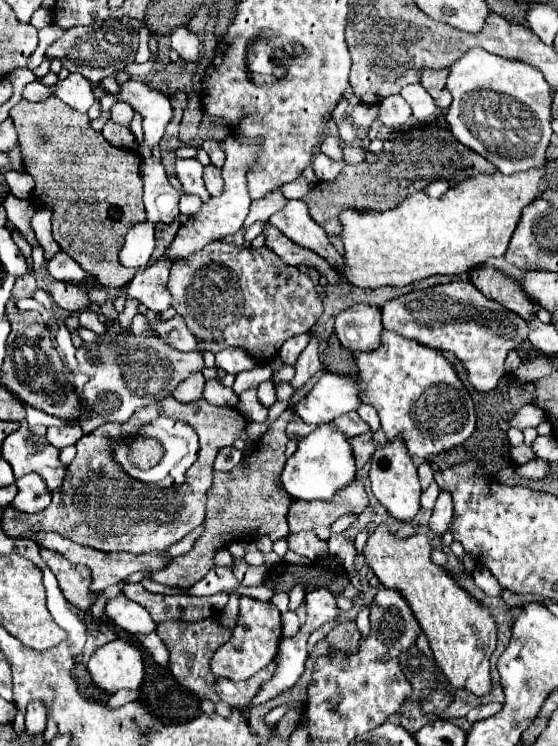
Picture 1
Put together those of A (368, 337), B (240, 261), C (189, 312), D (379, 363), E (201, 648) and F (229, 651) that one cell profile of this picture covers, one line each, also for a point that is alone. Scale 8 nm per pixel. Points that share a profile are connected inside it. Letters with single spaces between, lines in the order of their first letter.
A
B C
D
E
F

